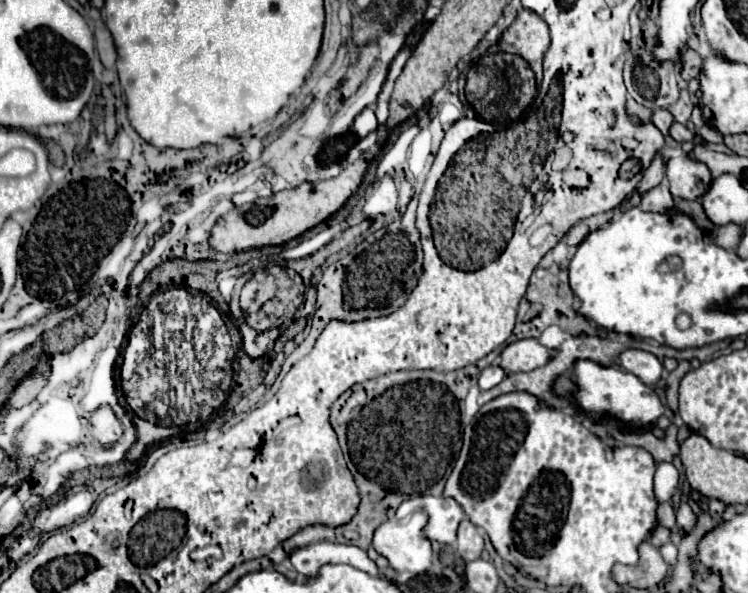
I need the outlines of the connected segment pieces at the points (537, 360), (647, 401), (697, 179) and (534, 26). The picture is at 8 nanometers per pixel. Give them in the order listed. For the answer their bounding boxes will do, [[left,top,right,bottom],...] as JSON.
[[500,339,552,373],[574,361,664,427],[666,143,712,199],[498,9,550,79]]

